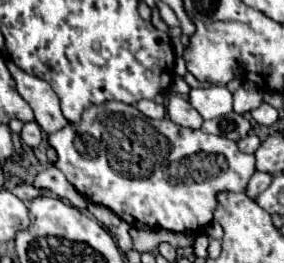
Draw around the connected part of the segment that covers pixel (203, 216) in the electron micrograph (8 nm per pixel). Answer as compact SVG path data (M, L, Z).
M105 102L83 112L81 124L67 124L63 130L49 136L49 144L57 150L57 166L67 180L91 202L107 206L127 224L139 230L165 228L171 232L203 232L213 220L215 194L221 190L245 192L247 182L255 172L255 156L243 154L237 142L205 134L173 124L169 118L157 122L143 116L135 106L123 102Z

